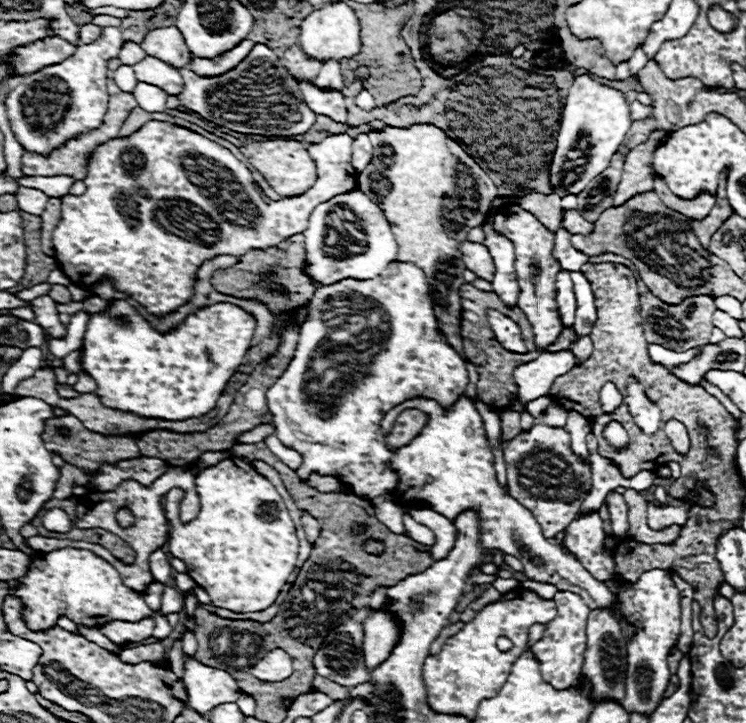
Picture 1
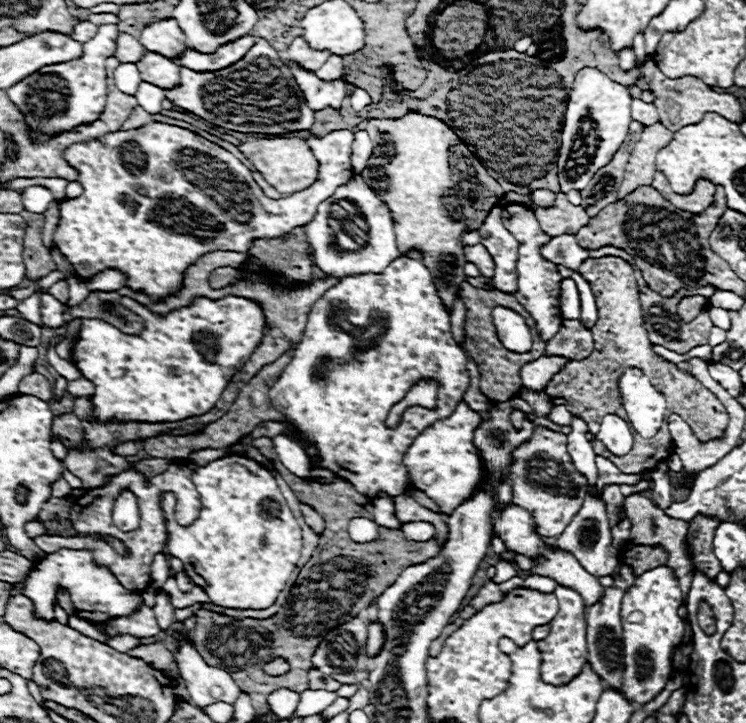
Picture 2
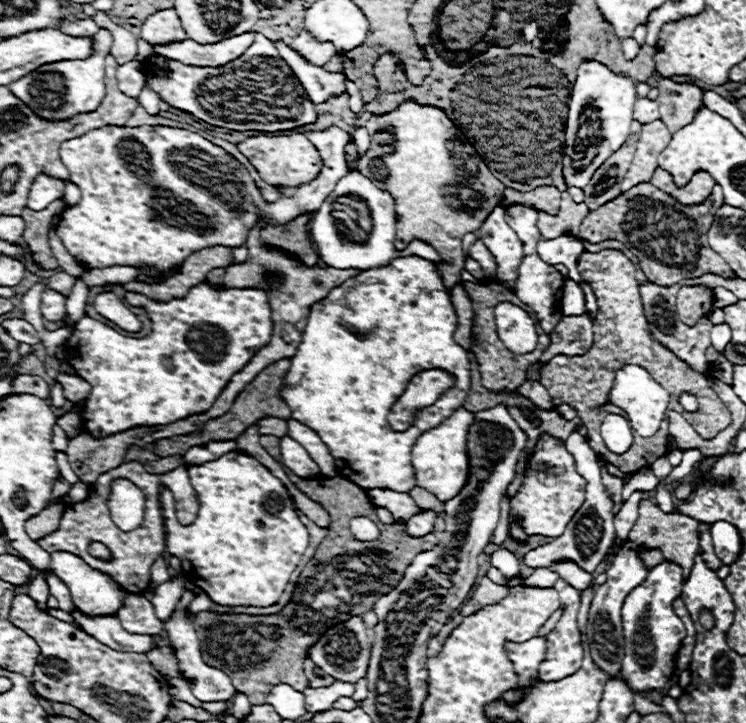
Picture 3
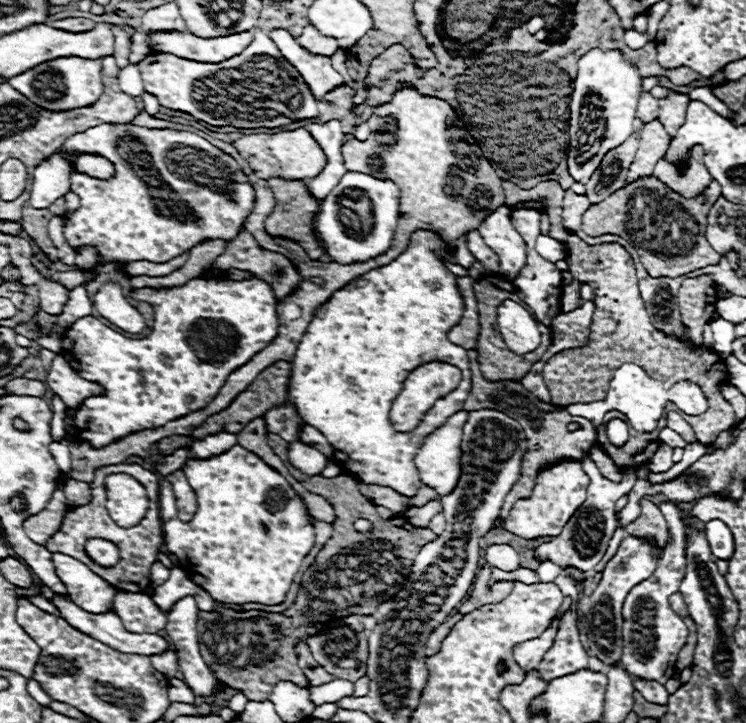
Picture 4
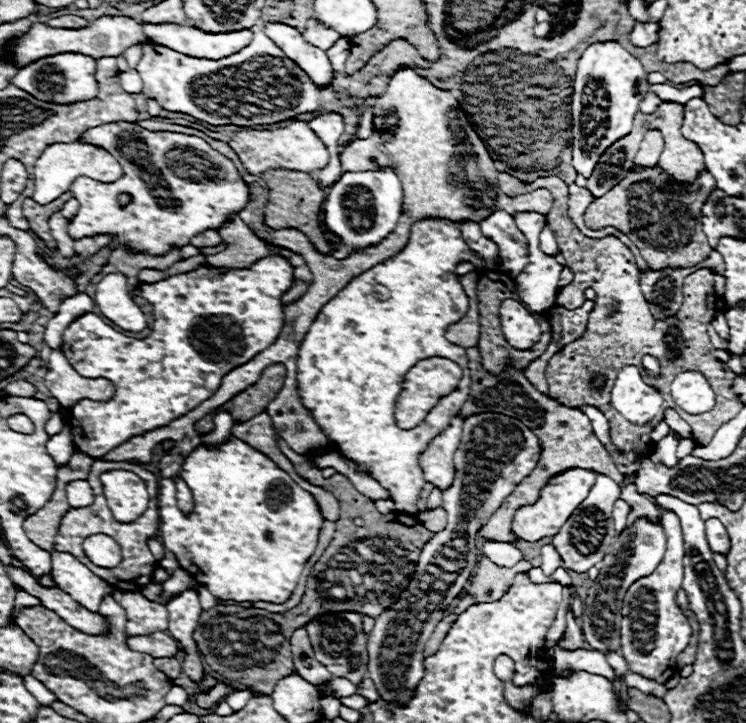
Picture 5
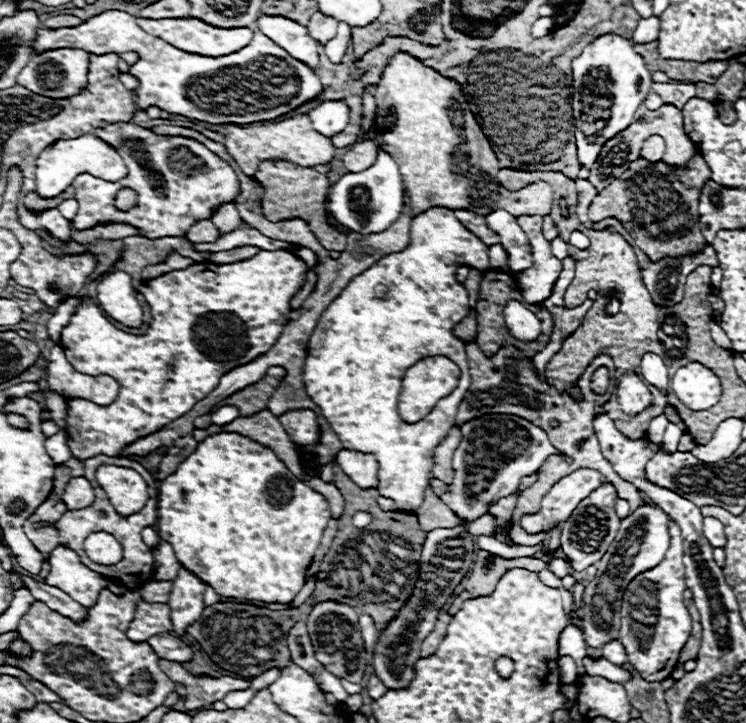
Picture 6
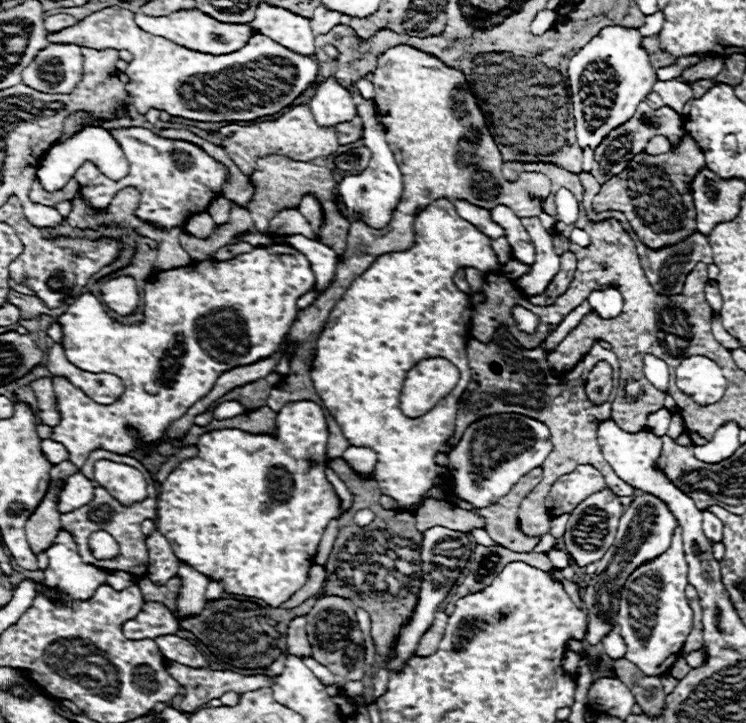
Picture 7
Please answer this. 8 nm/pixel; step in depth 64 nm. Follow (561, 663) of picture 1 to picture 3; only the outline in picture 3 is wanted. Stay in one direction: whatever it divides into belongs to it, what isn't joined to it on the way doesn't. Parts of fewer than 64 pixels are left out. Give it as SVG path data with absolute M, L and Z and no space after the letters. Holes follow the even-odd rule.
M558 580L554 584L554 588L558 590L560 596L560 604L562 604L562 616L556 622L554 630L546 636L546 656L540 664L540 680L544 682L556 682L562 680L566 676L572 676L574 672L578 672L578 668L582 666L582 658L584 658L584 650L582 650L582 638L580 638L580 628L578 628L578 608L580 608L580 592L572 586L568 586L564 580Z

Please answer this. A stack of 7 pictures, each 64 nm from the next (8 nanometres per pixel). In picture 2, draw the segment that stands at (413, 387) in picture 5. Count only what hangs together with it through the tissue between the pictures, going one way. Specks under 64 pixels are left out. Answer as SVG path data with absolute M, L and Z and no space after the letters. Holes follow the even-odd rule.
M420 382L416 384L396 406L392 406L392 410L388 412L386 418L386 426L394 428L394 424L400 420L402 412L410 406L422 406L422 408L436 408L436 386L434 382Z

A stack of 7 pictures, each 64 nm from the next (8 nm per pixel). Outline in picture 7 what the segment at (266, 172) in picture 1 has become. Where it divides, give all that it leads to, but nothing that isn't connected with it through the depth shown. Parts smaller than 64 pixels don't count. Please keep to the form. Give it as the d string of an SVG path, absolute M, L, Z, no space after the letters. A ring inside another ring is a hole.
M292 104L288 110L284 110L276 120L272 122L254 122L248 126L240 124L228 124L220 128L220 138L226 154L234 160L234 164L250 176L254 172L254 162L264 156L286 156L290 160L298 162L312 162L316 158L328 158L338 150L338 140L336 140L336 128L318 128L314 122L314 116L308 108L308 104Z

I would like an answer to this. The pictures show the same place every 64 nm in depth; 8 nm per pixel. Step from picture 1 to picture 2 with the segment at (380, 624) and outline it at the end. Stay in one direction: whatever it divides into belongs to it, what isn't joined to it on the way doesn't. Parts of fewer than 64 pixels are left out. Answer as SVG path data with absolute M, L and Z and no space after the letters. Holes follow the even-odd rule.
M378 620L368 624L368 640L366 640L366 654L368 658L378 656L378 652L384 648L384 628L380 626Z

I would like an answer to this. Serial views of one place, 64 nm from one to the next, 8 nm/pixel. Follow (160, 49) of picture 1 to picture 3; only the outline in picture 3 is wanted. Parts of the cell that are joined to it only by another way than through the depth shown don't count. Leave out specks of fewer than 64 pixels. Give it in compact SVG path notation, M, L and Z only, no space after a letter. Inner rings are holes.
M174 8L172 10L162 10L146 18L142 26L142 40L148 44L170 44L170 42L182 42L186 38L184 28L180 26L180 18L176 16Z

